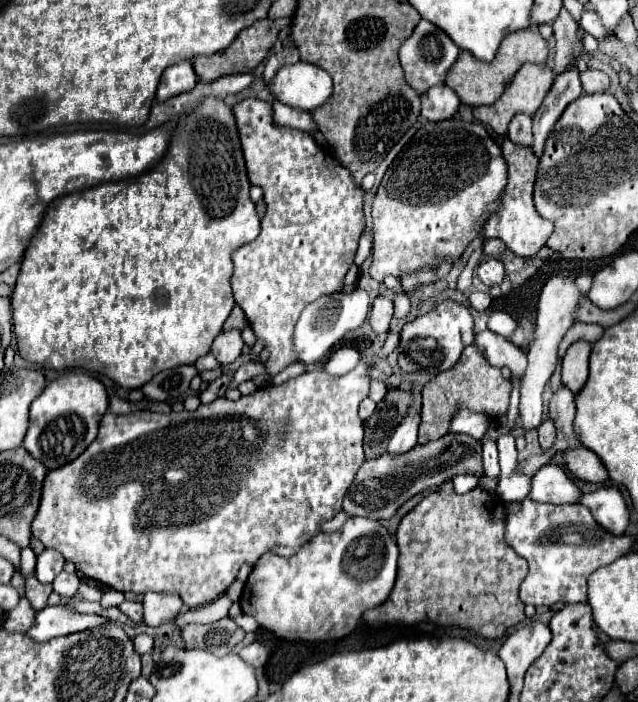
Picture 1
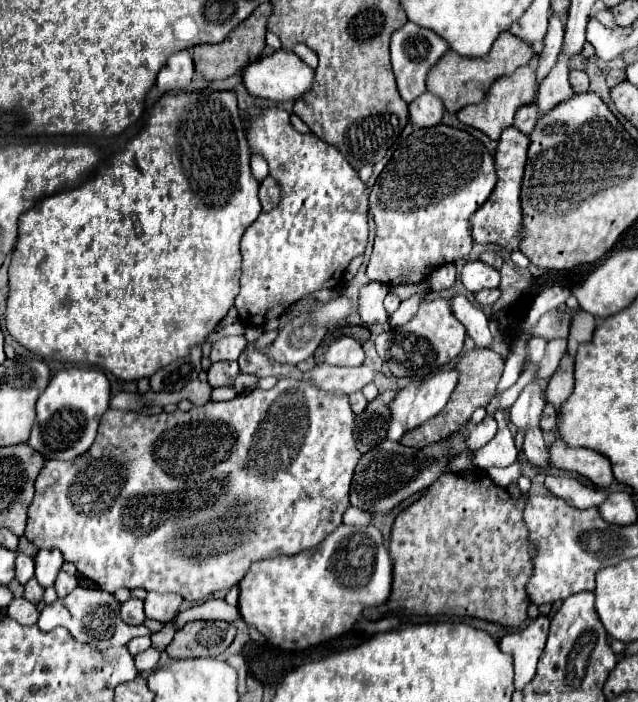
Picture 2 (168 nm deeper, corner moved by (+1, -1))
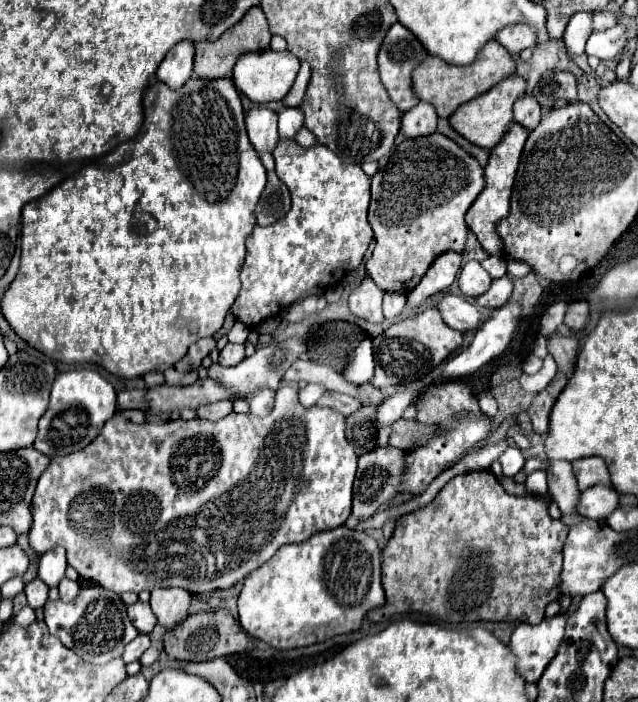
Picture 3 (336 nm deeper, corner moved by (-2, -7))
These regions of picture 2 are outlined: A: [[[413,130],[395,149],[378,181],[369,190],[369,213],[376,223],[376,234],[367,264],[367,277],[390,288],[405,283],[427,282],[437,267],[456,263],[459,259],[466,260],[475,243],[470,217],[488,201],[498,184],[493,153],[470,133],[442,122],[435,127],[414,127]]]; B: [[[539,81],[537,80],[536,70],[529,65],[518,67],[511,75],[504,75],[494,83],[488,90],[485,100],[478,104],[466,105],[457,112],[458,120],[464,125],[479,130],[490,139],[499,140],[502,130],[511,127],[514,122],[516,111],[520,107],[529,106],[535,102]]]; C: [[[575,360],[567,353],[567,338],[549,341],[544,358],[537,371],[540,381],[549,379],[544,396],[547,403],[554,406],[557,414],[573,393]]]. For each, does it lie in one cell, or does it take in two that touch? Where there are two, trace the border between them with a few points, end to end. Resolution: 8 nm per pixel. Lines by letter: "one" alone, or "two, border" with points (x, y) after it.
A: one
B: one
C: two, border (566, 352), (560, 359), (550, 379)

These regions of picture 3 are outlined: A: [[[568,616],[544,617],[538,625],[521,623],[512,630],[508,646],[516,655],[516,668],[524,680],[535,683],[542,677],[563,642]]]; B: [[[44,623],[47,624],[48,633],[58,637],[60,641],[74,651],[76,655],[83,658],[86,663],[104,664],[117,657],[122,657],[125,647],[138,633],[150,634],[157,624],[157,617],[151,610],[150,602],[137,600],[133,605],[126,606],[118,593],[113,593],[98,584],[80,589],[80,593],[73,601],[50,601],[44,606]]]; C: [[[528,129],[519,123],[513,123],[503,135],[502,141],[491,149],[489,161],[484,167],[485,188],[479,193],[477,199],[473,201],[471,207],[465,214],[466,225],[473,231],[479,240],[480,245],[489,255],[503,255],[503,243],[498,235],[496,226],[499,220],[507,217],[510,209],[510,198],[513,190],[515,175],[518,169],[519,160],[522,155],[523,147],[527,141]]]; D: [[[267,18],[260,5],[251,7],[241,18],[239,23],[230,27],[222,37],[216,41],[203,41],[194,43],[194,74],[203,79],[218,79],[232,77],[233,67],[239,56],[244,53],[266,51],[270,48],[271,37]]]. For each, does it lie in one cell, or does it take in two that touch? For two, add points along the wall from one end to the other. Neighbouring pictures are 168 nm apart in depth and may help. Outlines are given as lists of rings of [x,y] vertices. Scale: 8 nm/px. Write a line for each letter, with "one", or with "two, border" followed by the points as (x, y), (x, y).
A: one
B: two, border (127, 606), (126, 613), (132, 625), (139, 632)
C: one
D: one

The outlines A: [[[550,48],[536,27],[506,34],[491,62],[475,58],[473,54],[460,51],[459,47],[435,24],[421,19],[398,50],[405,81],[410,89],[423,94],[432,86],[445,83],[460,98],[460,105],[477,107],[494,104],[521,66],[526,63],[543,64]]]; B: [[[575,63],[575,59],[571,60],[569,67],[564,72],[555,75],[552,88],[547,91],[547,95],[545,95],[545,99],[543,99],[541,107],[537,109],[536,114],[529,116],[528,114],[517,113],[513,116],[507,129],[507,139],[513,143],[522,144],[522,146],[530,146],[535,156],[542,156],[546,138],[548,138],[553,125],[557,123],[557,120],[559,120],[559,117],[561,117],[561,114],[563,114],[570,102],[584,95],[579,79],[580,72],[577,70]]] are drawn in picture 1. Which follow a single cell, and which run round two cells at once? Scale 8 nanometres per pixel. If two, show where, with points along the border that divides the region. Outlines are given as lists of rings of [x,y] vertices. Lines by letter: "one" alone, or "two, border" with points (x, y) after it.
A: two, border (459, 50), (457, 57), (444, 75), (444, 82)
B: two, border (532, 116), (531, 130), (533, 138), (530, 147)

